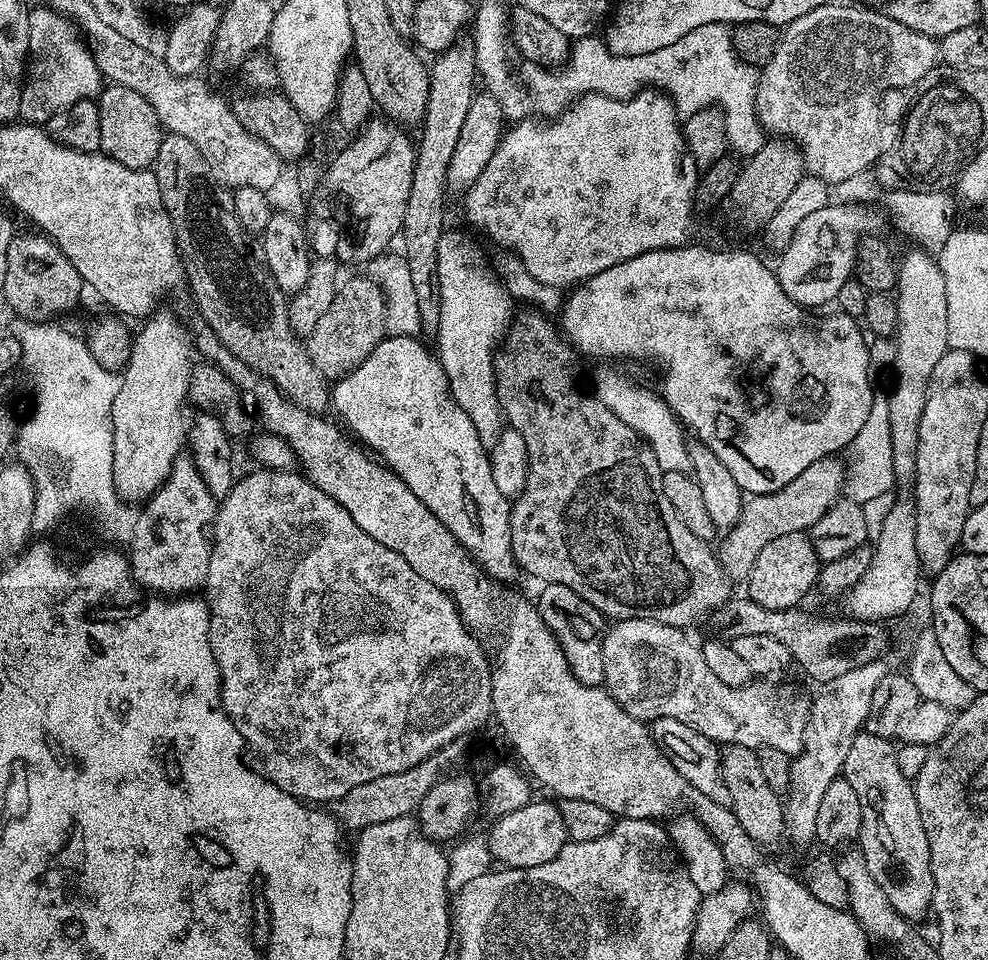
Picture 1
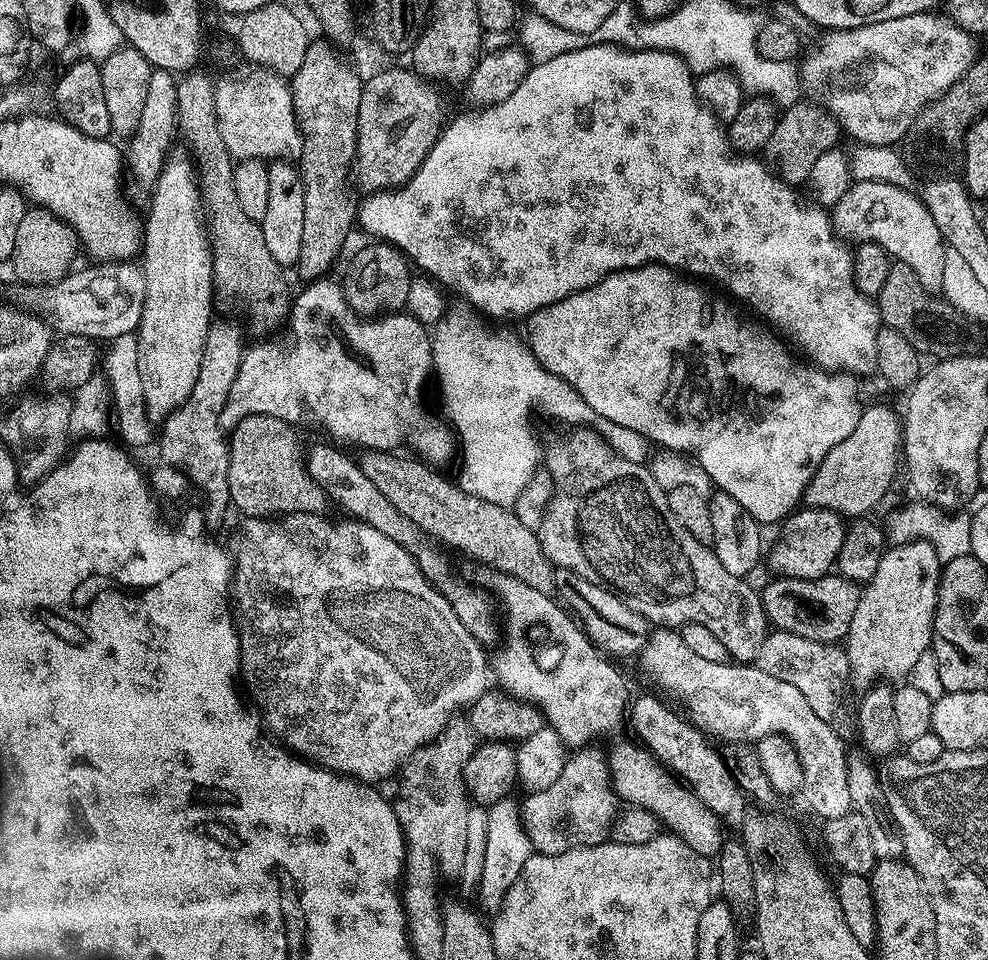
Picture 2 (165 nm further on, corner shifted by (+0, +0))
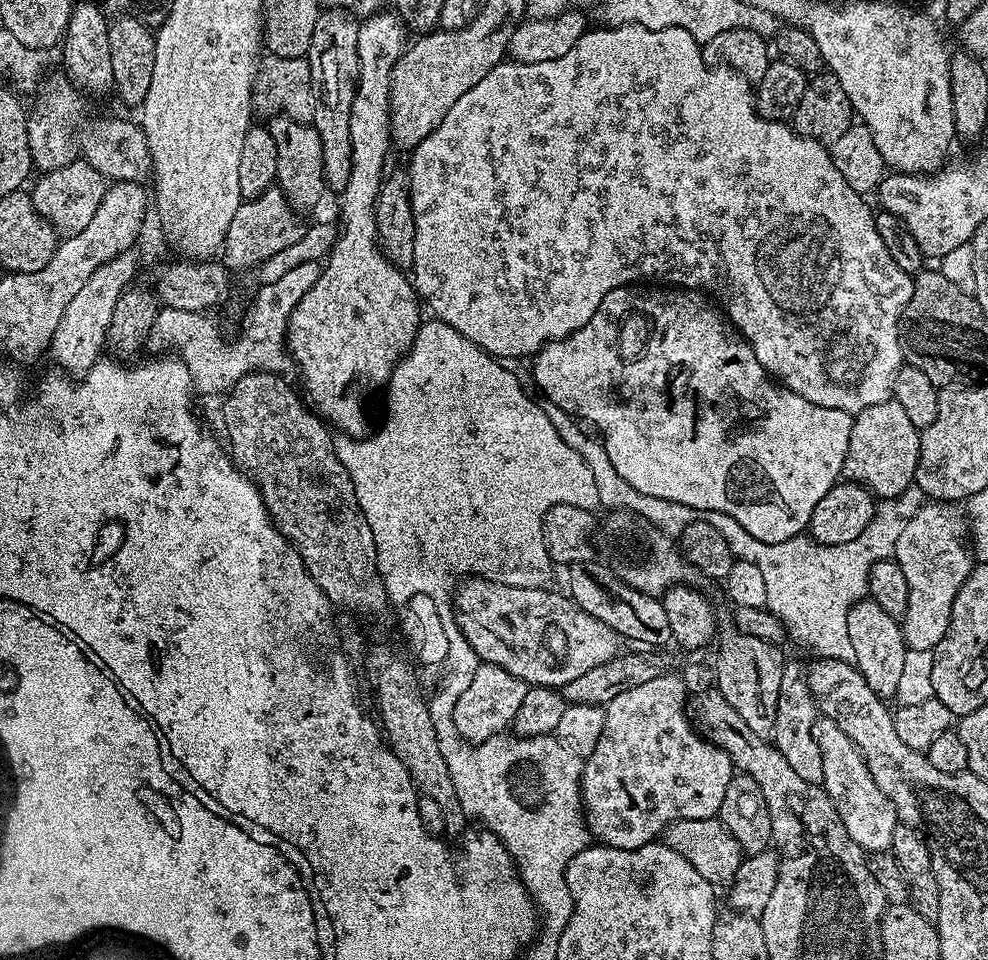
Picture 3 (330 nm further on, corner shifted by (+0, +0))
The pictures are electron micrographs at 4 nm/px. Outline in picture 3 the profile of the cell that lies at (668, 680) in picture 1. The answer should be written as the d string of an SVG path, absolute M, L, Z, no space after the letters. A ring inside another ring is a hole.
M821 715L814 726L814 738L818 742L818 750L822 752L822 787L834 802L838 818L842 818L842 826L846 826L846 834L850 834L850 838L854 838L865 853L887 853L892 847L894 826L898 822L896 807L890 798L886 798L886 794L882 794L882 790L878 790L878 782L874 782L862 754L854 742L838 730L838 722Z

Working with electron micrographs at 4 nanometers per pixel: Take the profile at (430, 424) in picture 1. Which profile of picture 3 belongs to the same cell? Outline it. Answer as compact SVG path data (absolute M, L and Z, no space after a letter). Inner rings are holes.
M381 10L375 16L367 17L360 24L360 33L358 34L358 58L360 59L360 73L358 74L358 82L356 83L356 93L354 94L354 102L350 106L350 150L352 151L352 165L350 166L350 178L346 182L346 186L339 193L340 196L340 216L344 221L339 221L338 235L336 241L332 244L332 250L328 253L322 264L320 277L314 282L314 286L310 286L306 290L306 294L294 306L294 310L288 315L288 330L286 333L286 351L290 357L291 363L296 363L296 368L300 371L300 380L304 383L302 387L302 396L308 407L321 420L327 422L337 433L360 438L369 431L368 420L364 417L364 392L360 388L365 388L366 391L372 392L375 388L383 389L391 378L392 372L396 368L396 363L408 353L412 348L412 343L416 337L416 332L422 323L422 315L420 316L420 308L422 312L422 304L418 299L417 289L407 280L405 273L401 271L397 265L391 260L386 259L382 254L380 247L376 245L376 199L380 192L381 183L386 176L384 170L384 155L390 149L390 74L394 70L394 66L398 62L398 58L404 53L406 47L406 39L404 40L404 32L406 33L406 25L395 11Z

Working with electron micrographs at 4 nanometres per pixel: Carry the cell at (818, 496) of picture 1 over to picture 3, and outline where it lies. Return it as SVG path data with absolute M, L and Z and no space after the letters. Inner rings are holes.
M895 398L855 413L850 430L850 446L844 459L843 479L862 485L880 500L902 494L916 479L920 434L921 429L910 422L906 410L902 410Z

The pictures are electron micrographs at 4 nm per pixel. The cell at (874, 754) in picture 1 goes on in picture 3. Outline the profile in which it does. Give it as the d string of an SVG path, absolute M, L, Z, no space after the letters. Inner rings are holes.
M863 598L850 610L848 626L851 645L854 646L857 658L855 668L862 674L862 678L866 678L866 686L870 686L870 690L878 693L881 700L891 701L895 697L902 665L909 650L904 642L901 621L895 616L886 614L886 610L878 606L878 602L874 602L871 598Z

